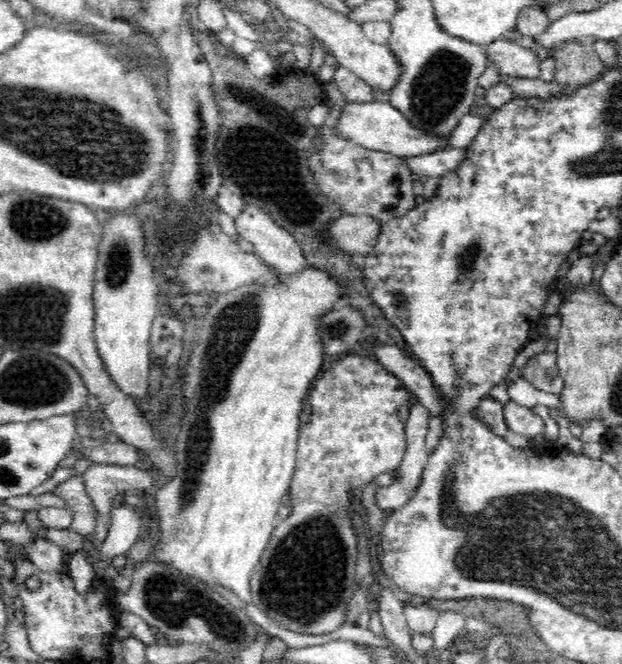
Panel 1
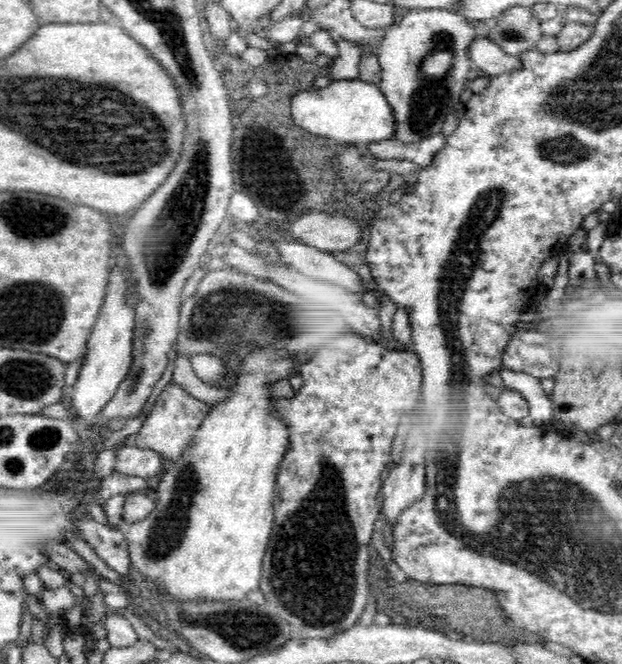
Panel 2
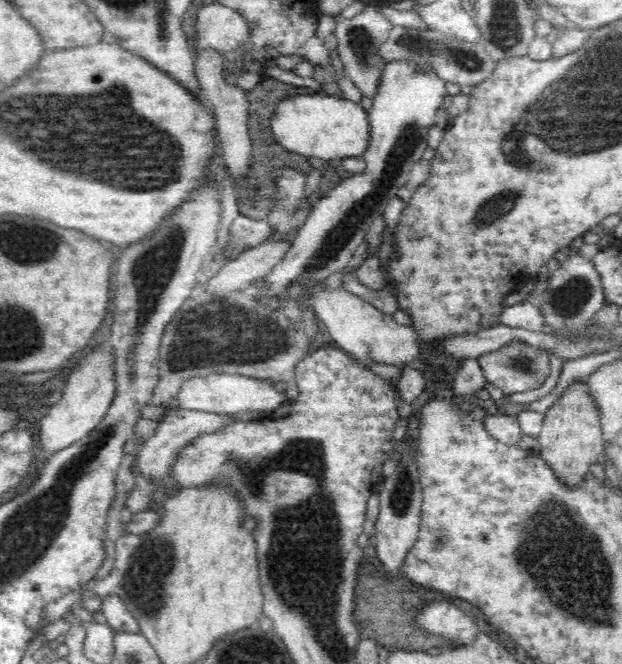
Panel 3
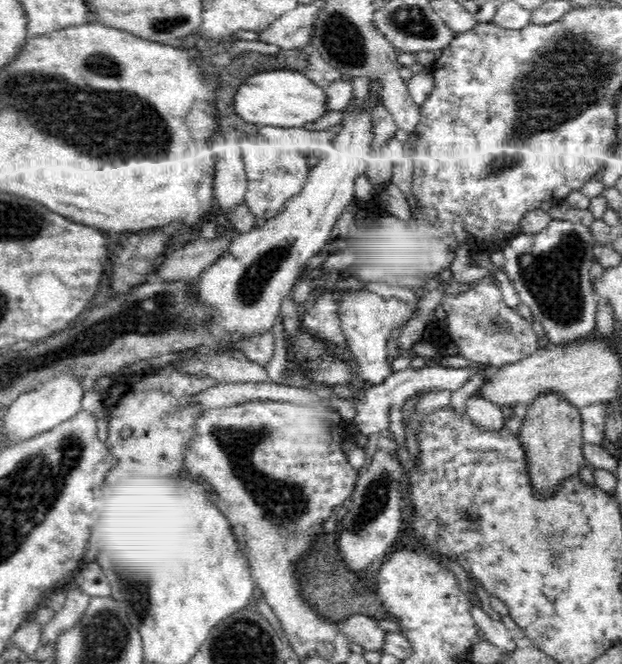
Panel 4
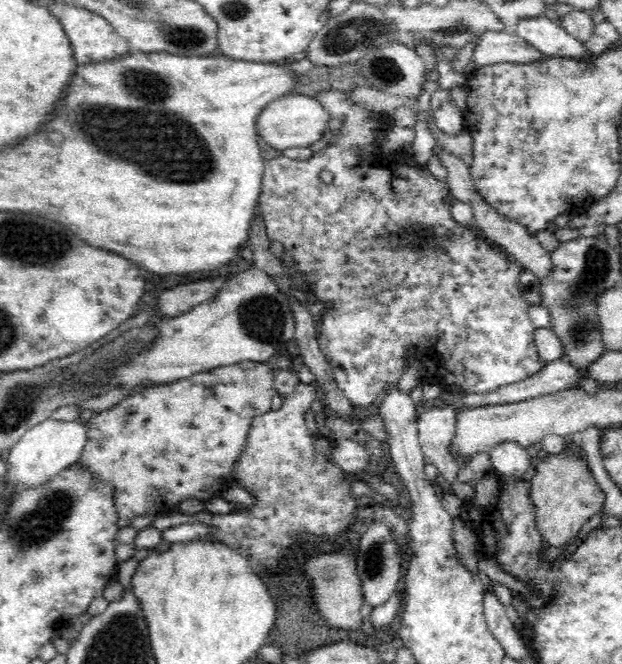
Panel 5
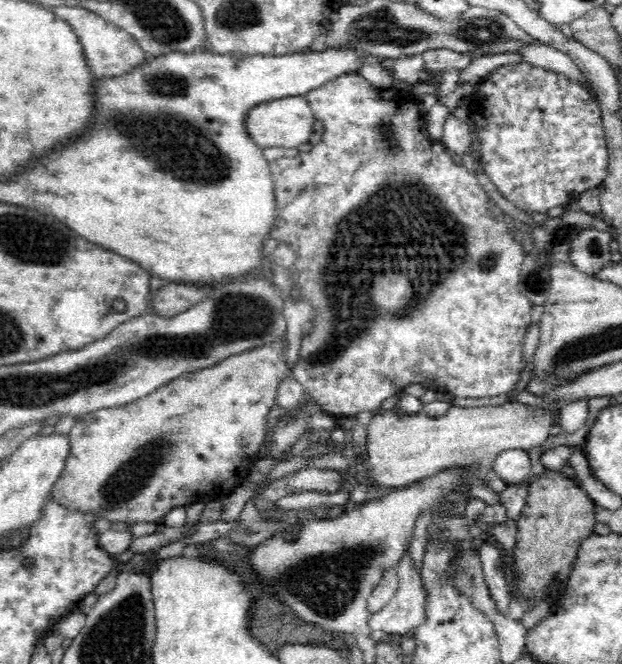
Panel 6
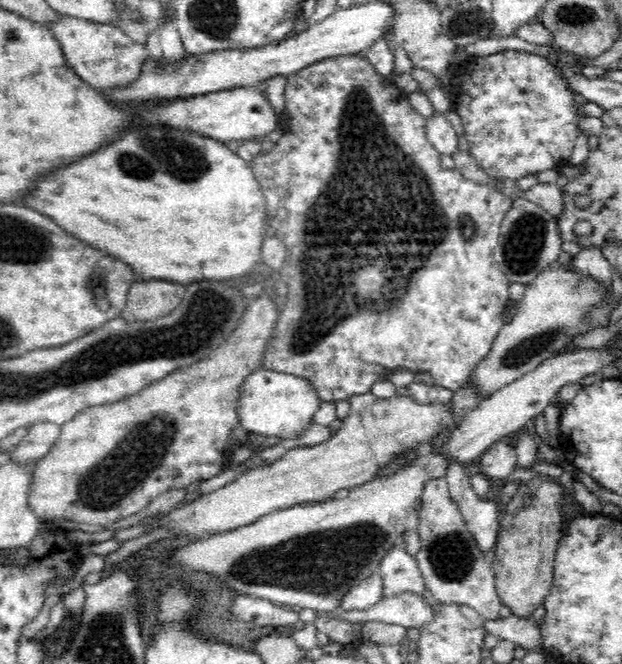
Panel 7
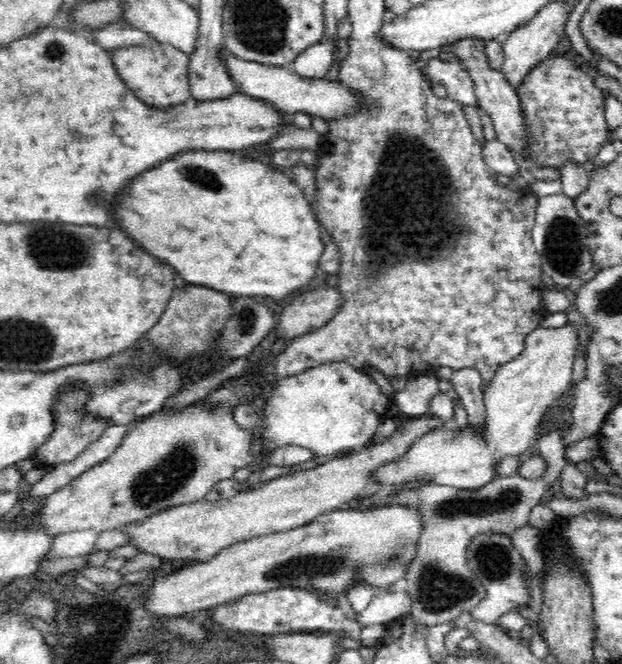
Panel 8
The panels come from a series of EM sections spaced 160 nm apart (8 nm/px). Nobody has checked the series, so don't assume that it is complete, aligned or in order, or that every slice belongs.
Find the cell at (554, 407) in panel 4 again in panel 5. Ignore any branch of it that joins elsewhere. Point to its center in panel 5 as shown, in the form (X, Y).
(566, 495)

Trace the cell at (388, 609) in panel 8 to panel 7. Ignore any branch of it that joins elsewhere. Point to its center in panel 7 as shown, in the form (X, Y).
(363, 596)

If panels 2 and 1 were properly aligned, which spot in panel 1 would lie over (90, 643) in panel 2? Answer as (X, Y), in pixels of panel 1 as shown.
(89, 650)

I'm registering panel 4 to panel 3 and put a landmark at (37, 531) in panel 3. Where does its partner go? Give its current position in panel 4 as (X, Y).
(18, 508)

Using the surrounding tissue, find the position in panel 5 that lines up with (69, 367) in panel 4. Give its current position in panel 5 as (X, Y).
(89, 390)

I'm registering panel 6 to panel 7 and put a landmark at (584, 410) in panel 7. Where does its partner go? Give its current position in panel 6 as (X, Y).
(601, 427)

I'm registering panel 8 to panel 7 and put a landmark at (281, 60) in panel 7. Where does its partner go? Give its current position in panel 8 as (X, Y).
(319, 67)

